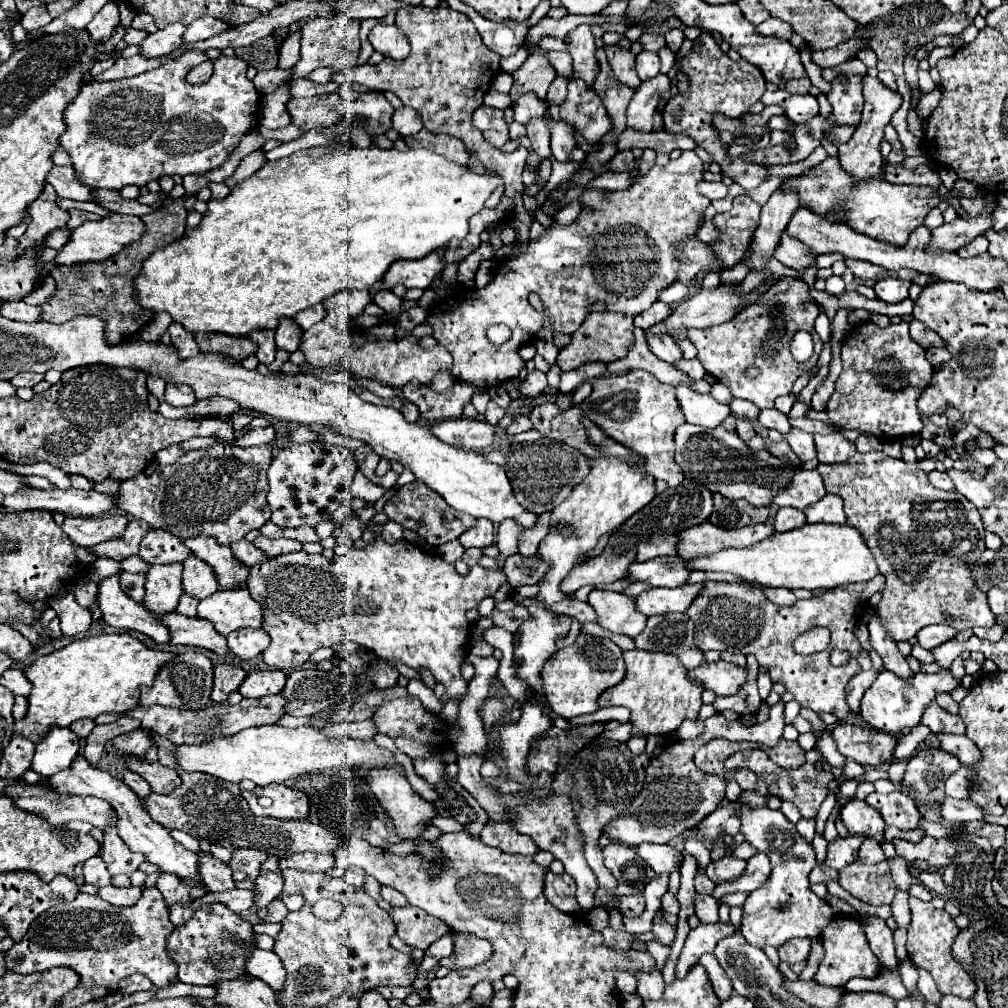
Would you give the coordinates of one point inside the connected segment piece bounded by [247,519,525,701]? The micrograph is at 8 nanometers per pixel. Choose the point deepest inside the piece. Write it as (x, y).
(404, 605)

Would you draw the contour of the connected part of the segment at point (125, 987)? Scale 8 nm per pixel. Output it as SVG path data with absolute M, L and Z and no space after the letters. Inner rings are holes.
M135 973L135 975L131 975L129 979L123 979L121 981L121 987L119 987L119 991L121 993L137 993L137 991L147 991L147 989L151 989L153 987L153 983L145 977L145 975L141 975L141 973Z

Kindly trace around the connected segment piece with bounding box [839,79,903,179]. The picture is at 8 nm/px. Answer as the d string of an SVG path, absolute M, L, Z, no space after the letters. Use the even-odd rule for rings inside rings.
M869 79L863 85L863 97L865 97L865 107L863 107L861 123L859 123L857 131L853 133L851 141L839 145L839 163L841 163L841 167L845 167L845 171L857 175L859 179L863 179L863 177L865 179L871 179L871 177L879 179L881 177L881 167L885 165L885 161L879 153L879 143L883 139L883 129L891 121L893 113L901 107L903 95L891 91L879 79Z

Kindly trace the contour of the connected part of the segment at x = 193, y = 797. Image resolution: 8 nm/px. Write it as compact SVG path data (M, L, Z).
M177 771L177 773L181 775L183 783L169 797L163 795L145 797L145 807L149 807L149 815L153 815L157 823L159 821L165 823L165 827L169 829L185 831L197 839L209 837L213 843L227 849L257 847L269 851L279 859L303 851L333 853L337 849L337 843L343 843L343 837L307 819L273 819L273 817L251 815L237 783L225 783L223 779L213 779L213 775L197 771L195 773Z

